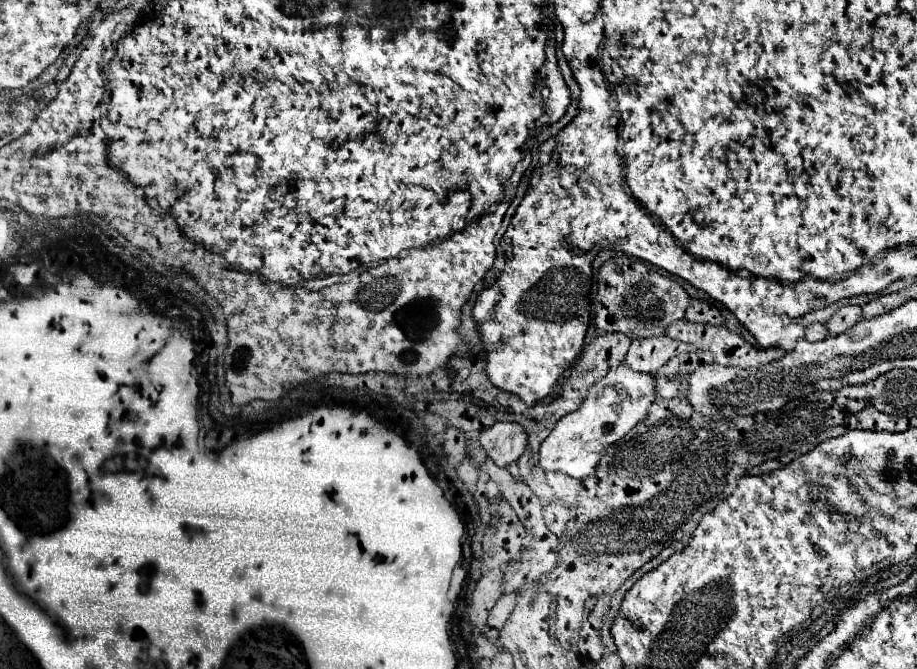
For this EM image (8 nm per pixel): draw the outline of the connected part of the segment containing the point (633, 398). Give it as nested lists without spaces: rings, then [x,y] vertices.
[[[619,365],[609,375],[605,375],[589,395],[583,405],[561,417],[549,437],[541,443],[541,467],[545,471],[565,471],[575,479],[587,479],[597,471],[599,459],[605,451],[623,439],[633,427],[637,427],[649,413],[649,407],[657,399],[657,381],[651,373],[639,373],[627,365]]]

